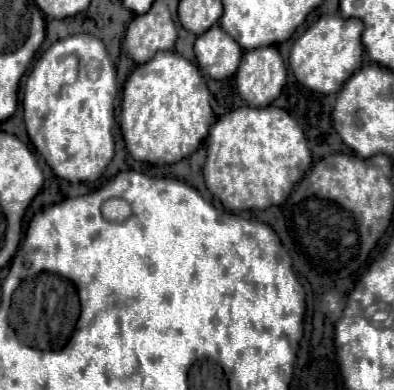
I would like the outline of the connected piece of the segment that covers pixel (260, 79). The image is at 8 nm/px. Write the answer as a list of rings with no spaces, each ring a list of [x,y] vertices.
[[[275,46],[247,50],[235,74],[239,96],[249,106],[269,106],[283,90],[287,70]]]

